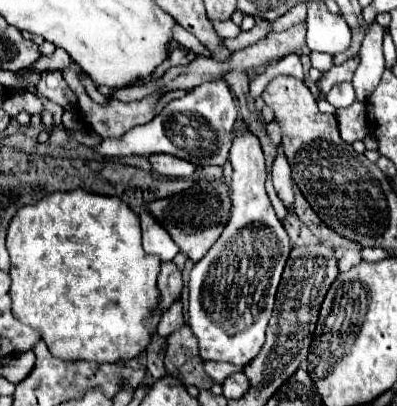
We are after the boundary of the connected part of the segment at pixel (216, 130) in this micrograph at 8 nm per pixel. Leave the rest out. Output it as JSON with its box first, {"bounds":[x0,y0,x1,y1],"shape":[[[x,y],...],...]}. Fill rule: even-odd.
{"bounds":[93,79,237,165],"shape":[[[207,79],[197,85],[185,97],[175,99],[163,107],[163,111],[149,123],[133,127],[125,133],[125,139],[103,139],[93,147],[103,157],[127,157],[127,155],[153,155],[169,153],[185,159],[193,165],[223,165],[231,149],[231,131],[237,119],[237,109],[225,79]]]}

